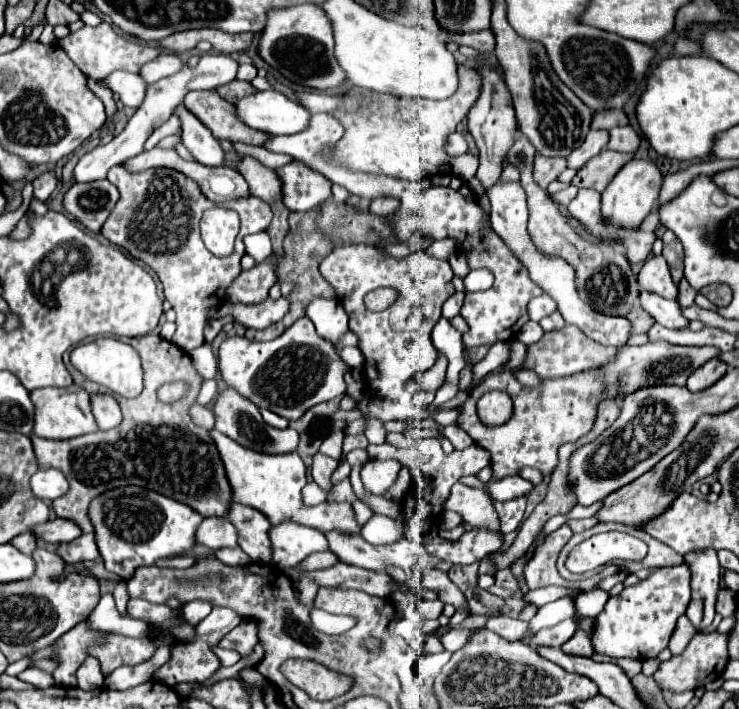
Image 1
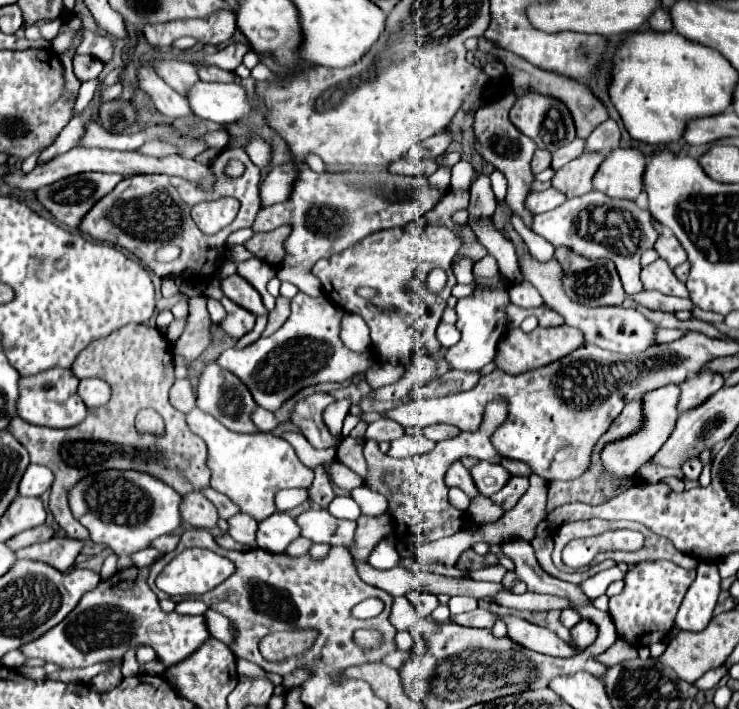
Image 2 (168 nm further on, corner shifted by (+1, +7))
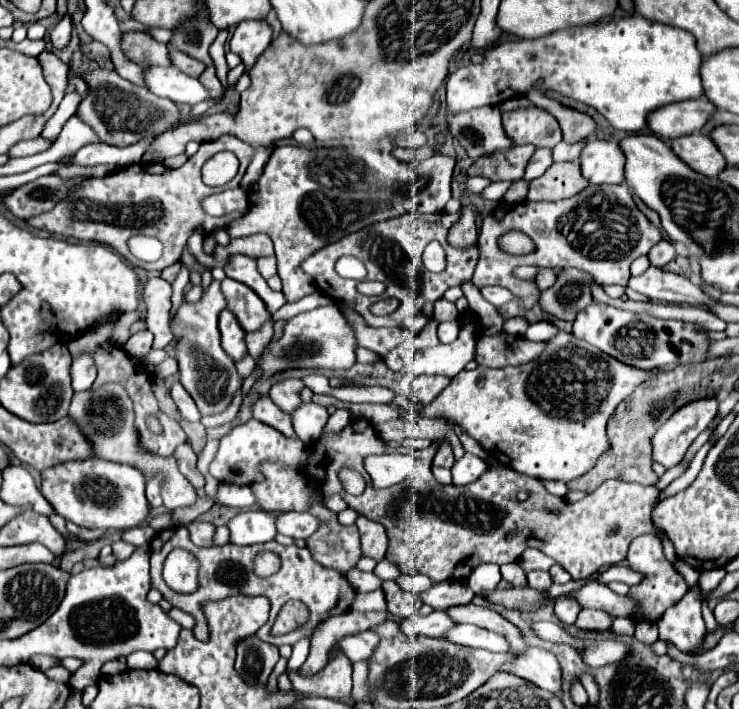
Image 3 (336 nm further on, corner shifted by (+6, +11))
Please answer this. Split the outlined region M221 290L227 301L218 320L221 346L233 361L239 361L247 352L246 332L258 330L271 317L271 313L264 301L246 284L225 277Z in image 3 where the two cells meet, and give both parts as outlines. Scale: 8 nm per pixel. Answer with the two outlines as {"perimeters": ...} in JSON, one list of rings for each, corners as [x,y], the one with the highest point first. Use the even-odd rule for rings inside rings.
{"perimeters":[[[[225,277],[221,290],[227,301],[227,309],[235,314],[245,333],[258,330],[271,317],[264,301],[246,284]]],[[[224,308],[219,314],[219,331],[221,333],[221,346],[223,351],[231,356],[233,361],[239,361],[247,352],[245,330],[231,310]]]]}

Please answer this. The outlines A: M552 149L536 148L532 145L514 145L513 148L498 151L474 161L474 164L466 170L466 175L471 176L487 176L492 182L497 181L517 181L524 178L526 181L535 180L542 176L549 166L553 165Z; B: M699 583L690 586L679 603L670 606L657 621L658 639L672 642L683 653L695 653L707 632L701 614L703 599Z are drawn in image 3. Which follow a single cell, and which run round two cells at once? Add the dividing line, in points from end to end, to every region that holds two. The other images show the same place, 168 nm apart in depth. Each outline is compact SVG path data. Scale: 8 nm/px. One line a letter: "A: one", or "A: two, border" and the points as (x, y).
A: two, border (536, 148), (526, 164), (523, 173), (524, 177)
B: one

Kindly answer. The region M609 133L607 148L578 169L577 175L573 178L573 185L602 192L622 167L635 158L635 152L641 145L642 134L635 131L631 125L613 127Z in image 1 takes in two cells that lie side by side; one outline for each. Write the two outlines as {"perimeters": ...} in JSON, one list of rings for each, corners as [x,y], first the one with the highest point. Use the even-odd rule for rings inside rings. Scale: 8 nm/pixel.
{"perimeters":[[[[629,125],[613,127],[609,130],[610,139],[607,149],[623,153],[635,153],[639,149],[642,141],[642,134]]],[[[607,148],[596,158],[590,159],[578,169],[572,184],[578,188],[591,188],[602,192],[613,181],[617,173],[635,158],[635,153],[623,153]]]]}

